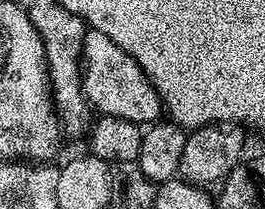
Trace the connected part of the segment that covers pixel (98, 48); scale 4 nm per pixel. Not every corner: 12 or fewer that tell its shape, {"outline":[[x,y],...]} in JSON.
{"outline":[[107,34],[82,42],[86,102],[139,125],[163,118],[147,68]]}

